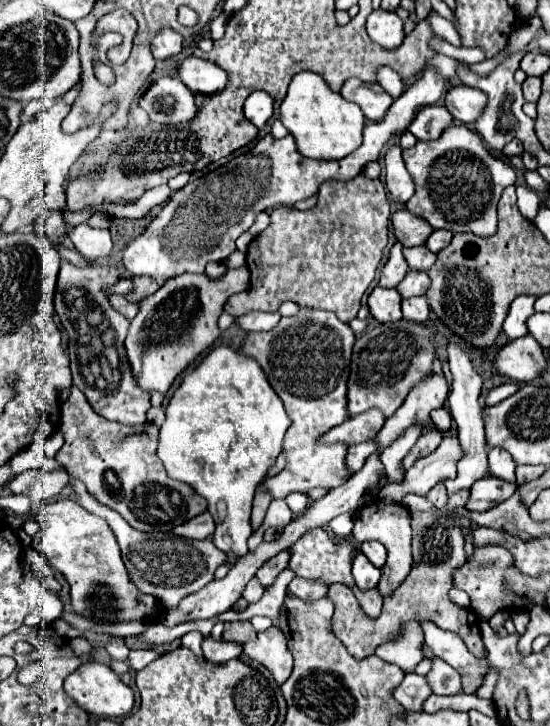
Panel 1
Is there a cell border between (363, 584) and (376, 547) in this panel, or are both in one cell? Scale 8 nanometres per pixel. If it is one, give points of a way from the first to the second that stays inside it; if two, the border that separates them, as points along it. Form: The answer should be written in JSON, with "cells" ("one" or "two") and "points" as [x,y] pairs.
{"cells":"two","points":[[360,551],[369,559],[369,562],[371,562],[371,564],[374,564],[377,568],[380,569]]}

